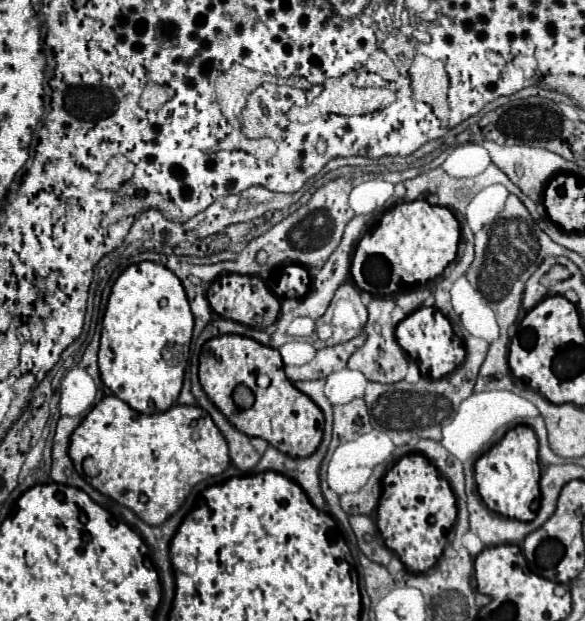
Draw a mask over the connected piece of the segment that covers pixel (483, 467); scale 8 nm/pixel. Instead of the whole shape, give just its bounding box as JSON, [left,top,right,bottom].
[474,426,540,522]

